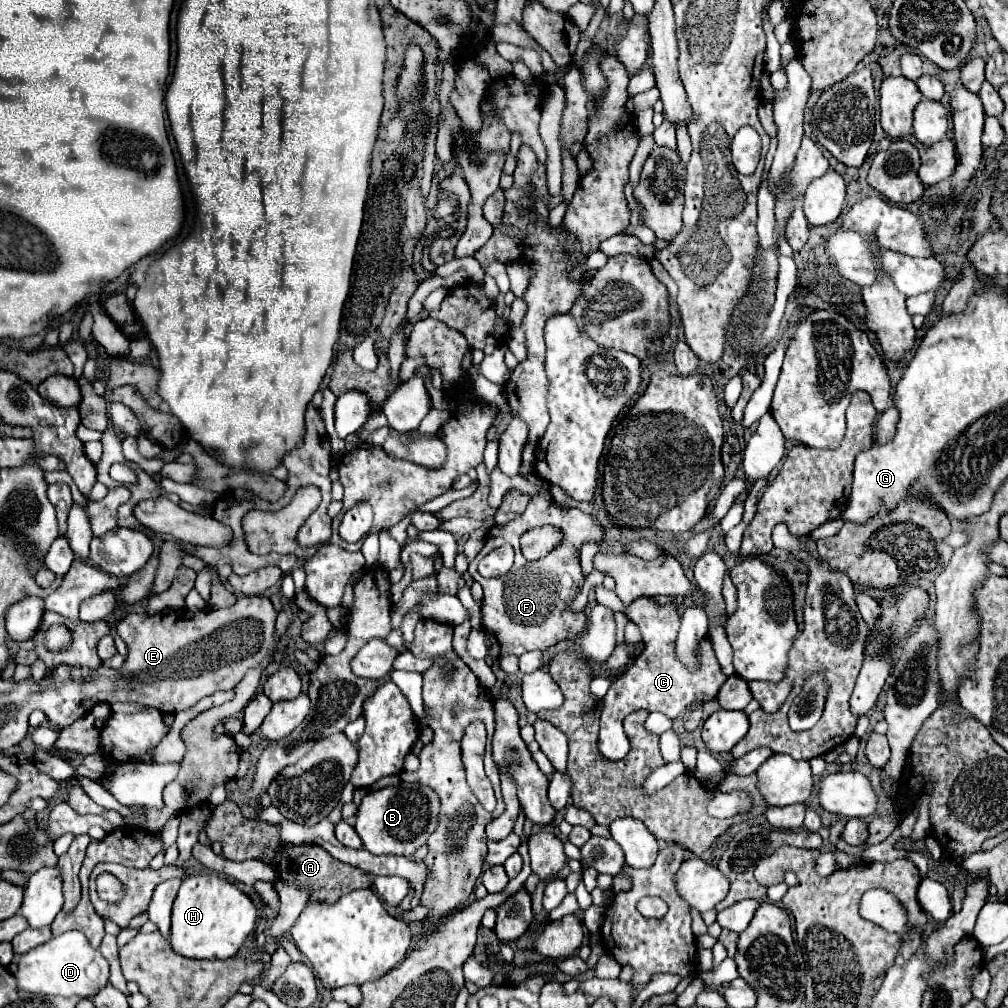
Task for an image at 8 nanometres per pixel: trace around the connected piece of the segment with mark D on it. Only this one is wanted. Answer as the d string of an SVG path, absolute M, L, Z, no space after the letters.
M65 931L63 935L53 937L47 943L21 955L15 977L19 989L29 993L45 993L61 997L71 997L71 995L93 997L109 981L109 963L97 949L89 945L87 937L81 931Z

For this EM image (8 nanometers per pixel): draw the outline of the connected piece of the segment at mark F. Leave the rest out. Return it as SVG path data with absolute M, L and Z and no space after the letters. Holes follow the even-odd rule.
M531 497L527 511L519 515L517 519L497 525L497 533L493 536L493 527L487 531L485 545L476 556L476 561L469 564L471 577L481 583L483 587L483 605L481 605L481 615L483 615L483 629L487 629L491 635L491 649L489 657L493 661L503 659L505 655L521 655L525 651L545 651L559 641L573 639L577 637L585 625L587 625L587 615L583 611L573 611L571 603L579 595L583 587L583 575L581 575L581 565L577 559L577 549L585 541L593 541L601 545L603 541L603 529L595 523L595 519L579 509L567 509L563 511L555 501L547 497ZM543 525L553 525L563 533L561 543L547 553L545 557L537 561L527 561L520 551L521 535L529 529L543 527ZM509 543L515 547L515 563L509 571L509 575L503 577L493 577L485 579L478 572L477 560L483 558L491 549Z

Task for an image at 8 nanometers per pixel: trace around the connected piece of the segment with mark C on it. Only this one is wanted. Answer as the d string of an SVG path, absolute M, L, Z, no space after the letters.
M603 585L593 587L597 595L597 603L613 609L623 611L637 627L641 629L641 635L647 643L647 649L629 665L629 669L613 681L605 695L605 709L601 713L601 731L599 731L599 751L605 759L619 761L629 753L629 739L623 733L623 719L639 709L645 711L659 711L667 715L669 719L679 717L683 711L687 711L695 703L705 703L717 697L719 687L725 683L725 675L715 659L715 651L709 643L709 639L703 639L699 645L699 667L687 669L677 657L675 657L675 639L679 631L679 613L675 609L675 603L655 603L651 597L635 599L629 605L623 605L621 599L615 595L615 591L607 591Z

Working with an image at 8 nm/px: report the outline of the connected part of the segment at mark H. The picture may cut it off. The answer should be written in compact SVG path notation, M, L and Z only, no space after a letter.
M209 873L185 877L171 915L169 943L177 955L189 959L229 959L253 933L257 923L257 909L251 899L223 877Z

